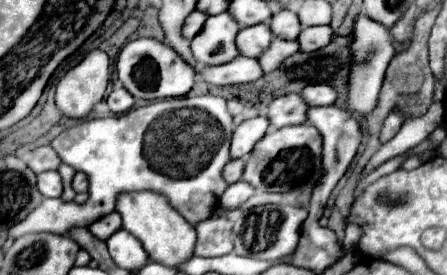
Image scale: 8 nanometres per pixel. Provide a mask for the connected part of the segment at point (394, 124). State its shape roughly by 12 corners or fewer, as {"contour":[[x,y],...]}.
{"contour":[[400,112],[388,114],[380,142],[388,142],[400,130]]}

